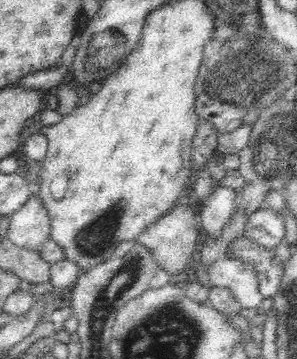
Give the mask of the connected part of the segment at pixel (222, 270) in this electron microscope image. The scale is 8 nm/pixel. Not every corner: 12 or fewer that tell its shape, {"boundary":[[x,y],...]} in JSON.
{"boundary":[[226,256],[206,270],[242,308],[265,299],[250,264]]}

